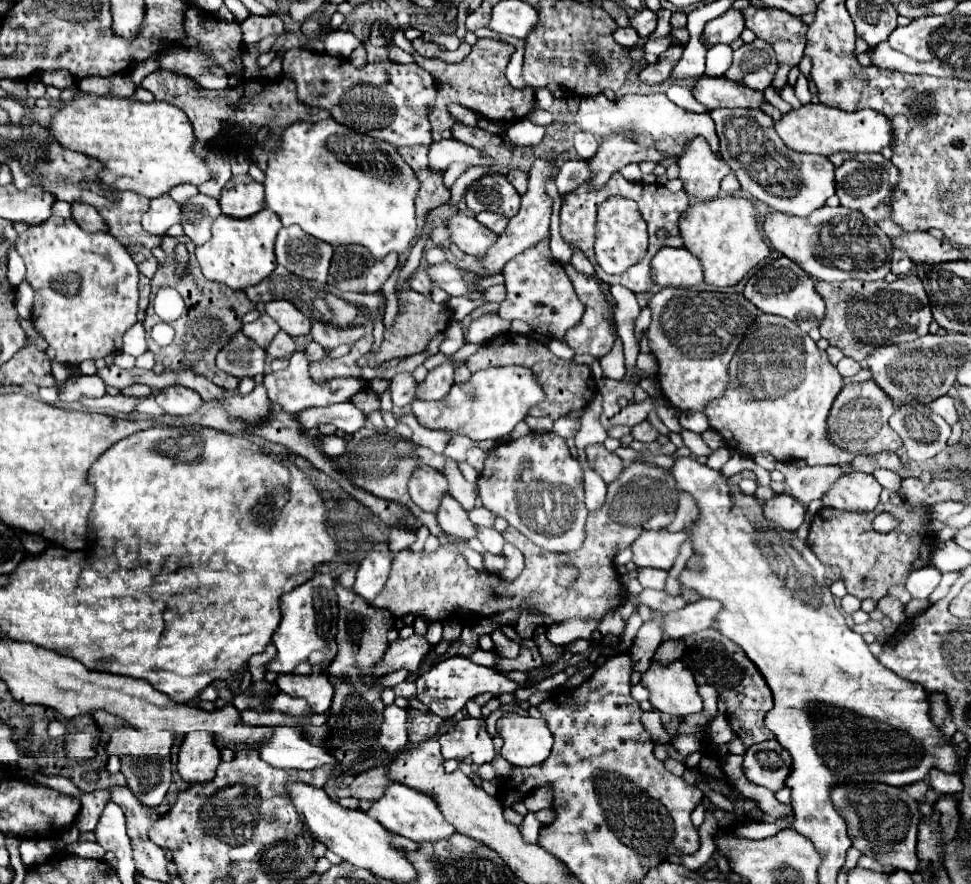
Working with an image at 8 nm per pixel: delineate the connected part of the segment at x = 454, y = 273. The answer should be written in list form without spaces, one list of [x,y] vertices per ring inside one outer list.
[[[441,262],[441,264],[429,266],[427,274],[449,296],[469,296],[469,298],[475,300],[475,298],[479,298],[483,294],[479,290],[469,290],[465,280],[463,280],[463,270],[453,266],[453,264],[449,264],[449,262]]]

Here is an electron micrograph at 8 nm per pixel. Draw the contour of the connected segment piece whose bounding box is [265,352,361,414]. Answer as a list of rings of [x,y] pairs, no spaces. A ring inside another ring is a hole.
[[[295,352],[289,360],[289,368],[285,368],[281,372],[265,374],[265,388],[267,388],[267,396],[273,404],[277,404],[287,414],[295,414],[299,410],[311,408],[311,406],[329,406],[335,402],[351,402],[351,398],[361,392],[361,380],[357,376],[349,376],[349,378],[335,378],[325,384],[319,384],[309,374],[309,364],[305,358],[305,352]]]

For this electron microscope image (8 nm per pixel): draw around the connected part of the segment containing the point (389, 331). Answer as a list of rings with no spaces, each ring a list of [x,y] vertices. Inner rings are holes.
[[[411,288],[401,290],[399,300],[403,304],[401,304],[401,308],[399,308],[399,312],[395,316],[393,326],[385,328],[385,338],[383,338],[381,348],[375,354],[367,354],[367,356],[359,358],[357,360],[359,366],[371,366],[371,368],[375,368],[377,364],[393,360],[393,358],[405,358],[405,356],[411,356],[411,354],[419,354],[419,352],[425,350],[425,346],[429,344],[429,340],[435,338],[439,332],[443,332],[449,326],[449,322],[451,322],[451,310],[449,310],[449,306],[435,304],[433,300],[427,300],[425,296],[413,292]]]

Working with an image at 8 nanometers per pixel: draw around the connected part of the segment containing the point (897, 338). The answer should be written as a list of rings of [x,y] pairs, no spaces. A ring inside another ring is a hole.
[[[917,274],[901,276],[899,280],[887,284],[881,282],[819,282],[817,288],[827,304],[827,320],[819,326],[821,338],[829,340],[831,346],[837,346],[845,356],[851,356],[857,362],[863,362],[867,352],[883,344],[911,342],[929,332],[931,324],[931,306],[925,294],[923,282]],[[849,306],[849,314],[847,314]]]

